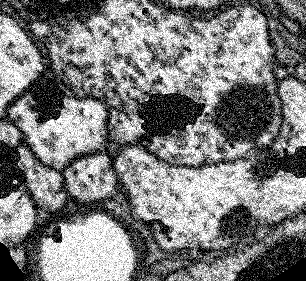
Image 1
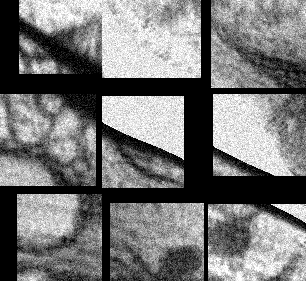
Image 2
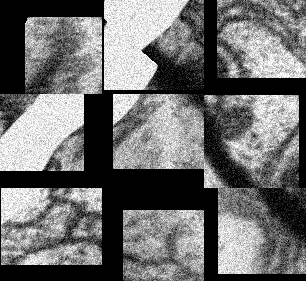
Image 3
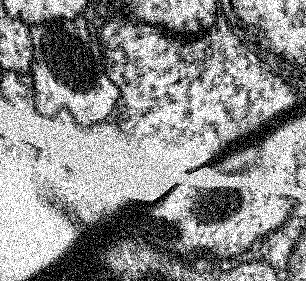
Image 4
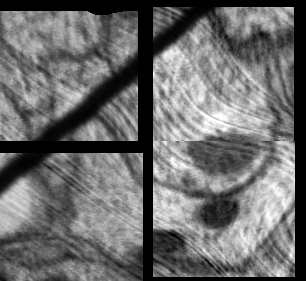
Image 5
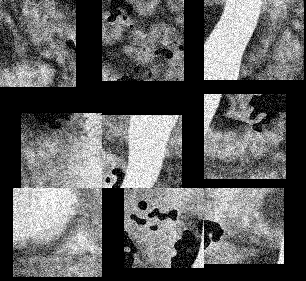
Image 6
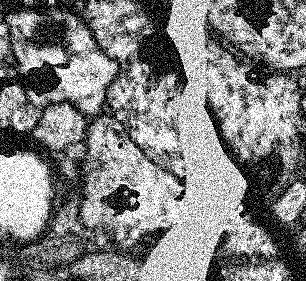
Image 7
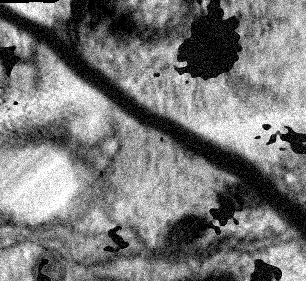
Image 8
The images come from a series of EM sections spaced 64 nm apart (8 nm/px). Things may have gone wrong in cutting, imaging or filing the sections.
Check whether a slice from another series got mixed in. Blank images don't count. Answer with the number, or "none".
none

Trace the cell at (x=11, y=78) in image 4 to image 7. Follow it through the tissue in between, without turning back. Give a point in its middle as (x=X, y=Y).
(x=17, y=118)

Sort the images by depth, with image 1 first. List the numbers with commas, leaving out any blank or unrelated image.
1, 3, 5, 7, 6, 8, 2, 4

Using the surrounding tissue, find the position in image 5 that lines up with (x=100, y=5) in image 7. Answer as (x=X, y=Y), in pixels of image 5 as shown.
(x=115, y=46)

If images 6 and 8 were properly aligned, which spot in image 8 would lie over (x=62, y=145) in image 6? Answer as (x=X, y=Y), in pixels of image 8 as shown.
(x=152, y=49)

